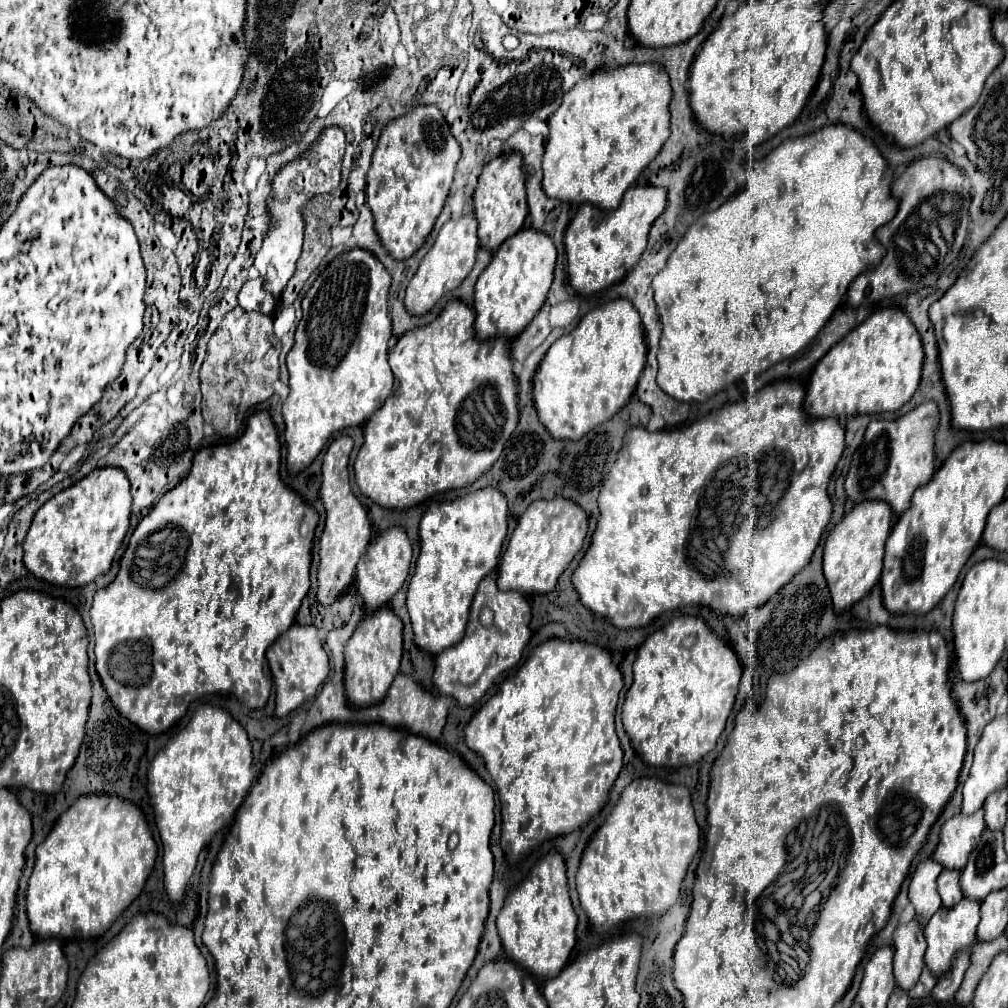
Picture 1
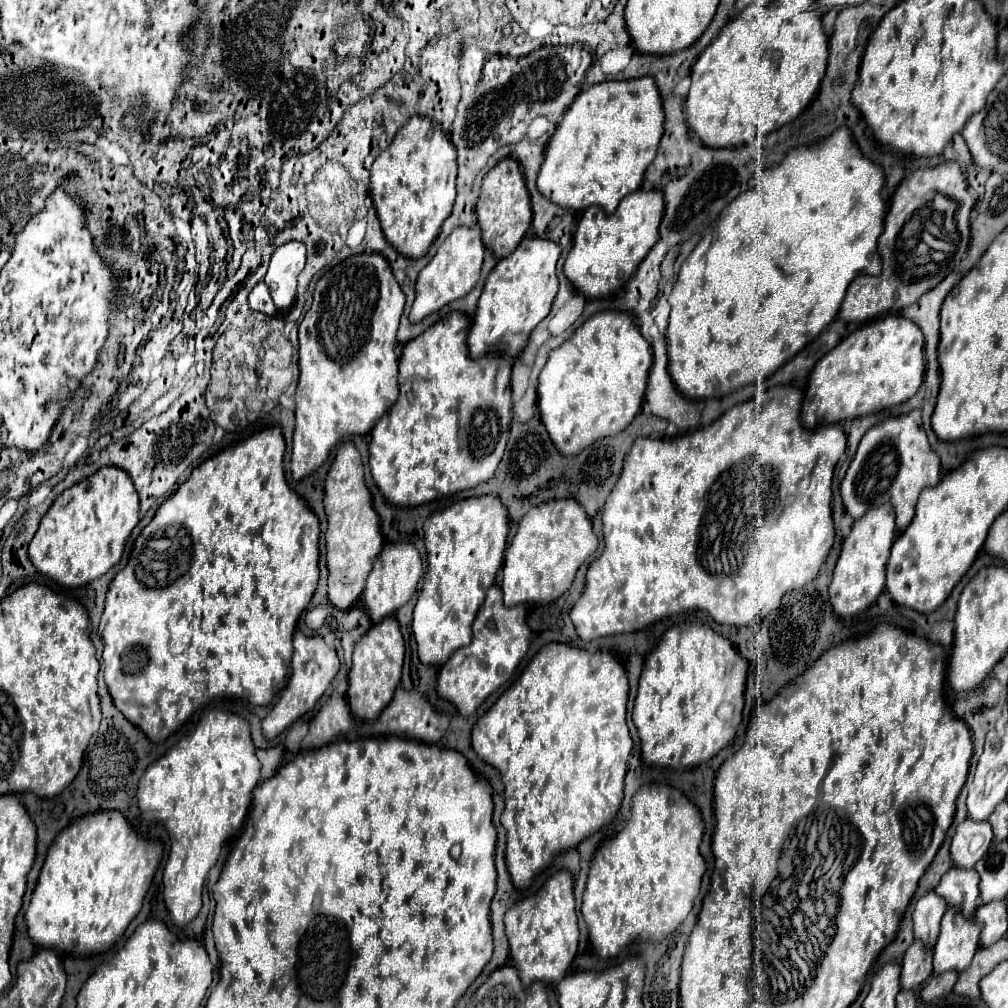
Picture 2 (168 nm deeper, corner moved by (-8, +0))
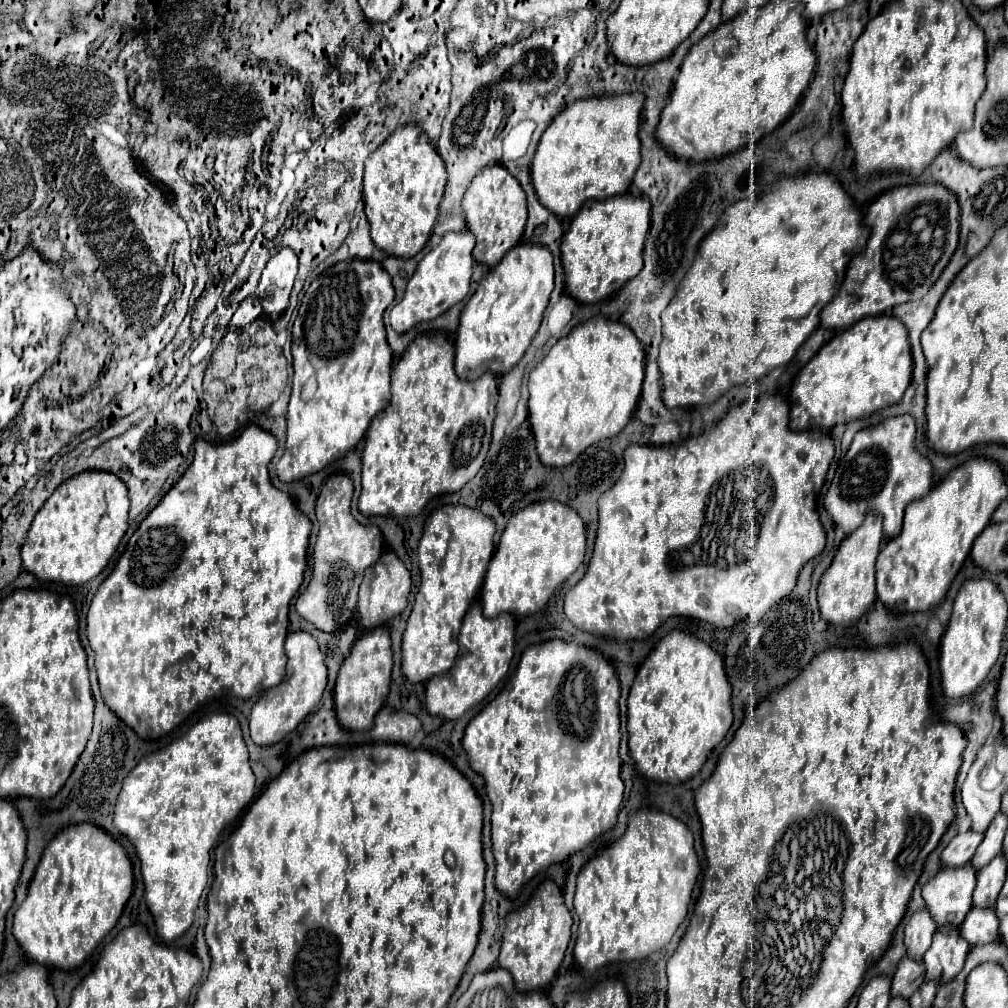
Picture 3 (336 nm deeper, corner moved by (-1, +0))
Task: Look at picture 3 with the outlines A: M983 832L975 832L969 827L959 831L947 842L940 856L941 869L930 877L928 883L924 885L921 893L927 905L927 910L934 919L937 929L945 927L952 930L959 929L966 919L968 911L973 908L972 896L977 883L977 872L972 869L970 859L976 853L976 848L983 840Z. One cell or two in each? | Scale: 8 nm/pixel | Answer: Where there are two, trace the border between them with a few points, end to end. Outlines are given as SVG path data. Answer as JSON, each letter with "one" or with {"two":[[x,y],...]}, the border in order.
{"A":{"two":[[969,863],[959,867],[941,867]]}}

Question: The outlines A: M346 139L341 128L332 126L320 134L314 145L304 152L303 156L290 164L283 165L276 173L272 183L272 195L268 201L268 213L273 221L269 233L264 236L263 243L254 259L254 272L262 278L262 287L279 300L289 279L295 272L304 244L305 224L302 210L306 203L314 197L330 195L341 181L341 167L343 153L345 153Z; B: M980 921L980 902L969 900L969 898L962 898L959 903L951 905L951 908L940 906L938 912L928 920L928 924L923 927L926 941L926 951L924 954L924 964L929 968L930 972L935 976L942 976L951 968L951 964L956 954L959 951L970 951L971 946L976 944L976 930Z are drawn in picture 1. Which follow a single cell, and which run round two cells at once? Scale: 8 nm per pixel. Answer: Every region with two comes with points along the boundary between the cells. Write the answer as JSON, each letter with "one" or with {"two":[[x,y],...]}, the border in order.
{"A":"one","B":"one"}

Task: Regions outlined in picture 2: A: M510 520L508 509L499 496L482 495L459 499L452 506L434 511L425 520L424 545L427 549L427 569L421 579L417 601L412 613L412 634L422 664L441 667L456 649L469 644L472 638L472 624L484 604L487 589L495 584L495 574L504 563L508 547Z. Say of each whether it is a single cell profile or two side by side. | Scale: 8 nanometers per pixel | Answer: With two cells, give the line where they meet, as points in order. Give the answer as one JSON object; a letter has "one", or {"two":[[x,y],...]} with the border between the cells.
{"A":"one"}

